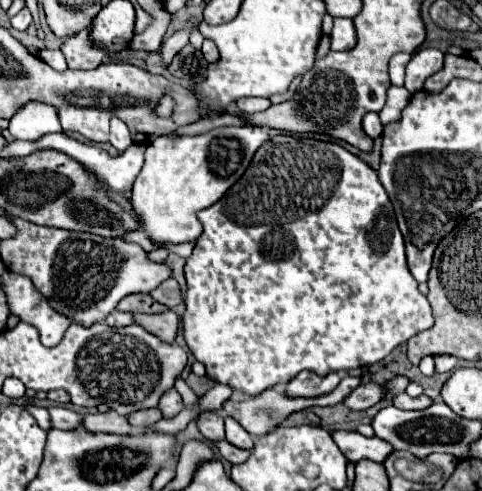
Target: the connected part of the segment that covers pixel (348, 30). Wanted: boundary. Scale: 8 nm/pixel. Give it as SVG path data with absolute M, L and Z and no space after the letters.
M335 18L333 32L331 32L331 50L351 50L357 42L353 20L349 18Z

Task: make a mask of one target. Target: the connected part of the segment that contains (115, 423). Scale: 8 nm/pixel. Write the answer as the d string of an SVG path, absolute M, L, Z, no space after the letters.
M115 410L85 414L83 428L89 432L115 432L115 434L129 434L131 426L125 416L119 416Z

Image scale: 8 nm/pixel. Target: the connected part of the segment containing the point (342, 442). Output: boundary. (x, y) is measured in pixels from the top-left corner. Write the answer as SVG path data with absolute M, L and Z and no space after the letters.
M335 430L335 432L331 432L331 436L337 442L339 450L345 454L345 458L351 462L359 462L363 458L383 462L387 458L387 454L393 450L391 444L387 444L385 440L381 440L377 436L367 438L353 430Z

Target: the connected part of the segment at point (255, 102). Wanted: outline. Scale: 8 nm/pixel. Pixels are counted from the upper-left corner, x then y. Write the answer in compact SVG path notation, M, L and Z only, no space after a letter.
M239 98L237 100L237 108L243 114L255 114L255 112L263 112L271 106L269 98Z

